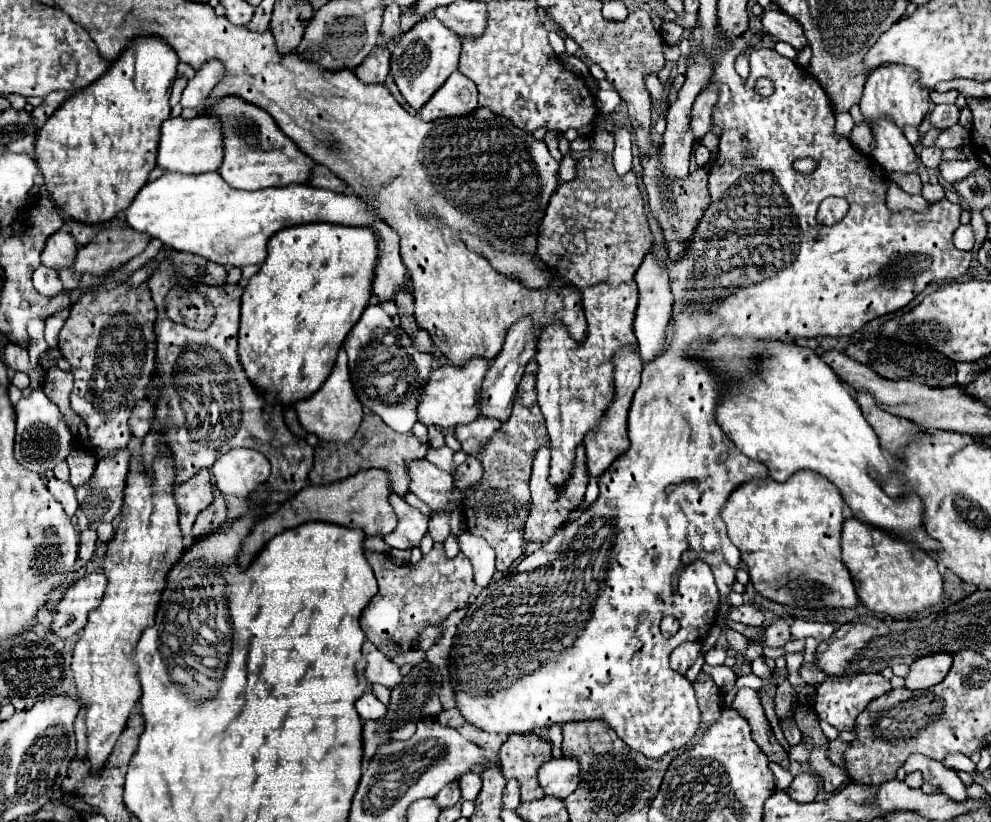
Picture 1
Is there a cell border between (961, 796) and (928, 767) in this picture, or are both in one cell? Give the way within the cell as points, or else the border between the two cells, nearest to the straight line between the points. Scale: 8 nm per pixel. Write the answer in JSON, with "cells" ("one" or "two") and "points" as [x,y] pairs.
{"cells":"one","points":[[945,780]]}

